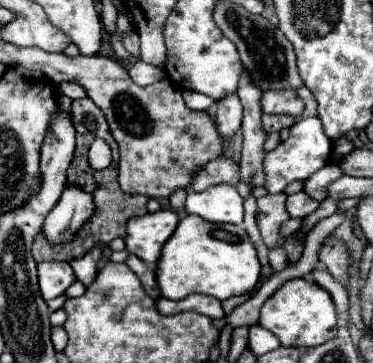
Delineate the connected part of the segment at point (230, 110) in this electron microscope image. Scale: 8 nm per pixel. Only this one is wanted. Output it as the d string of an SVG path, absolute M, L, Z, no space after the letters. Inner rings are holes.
M235 92L217 100L215 122L217 122L217 130L223 138L233 136L233 132L237 132L241 128L241 118L243 118L241 116L241 102Z

